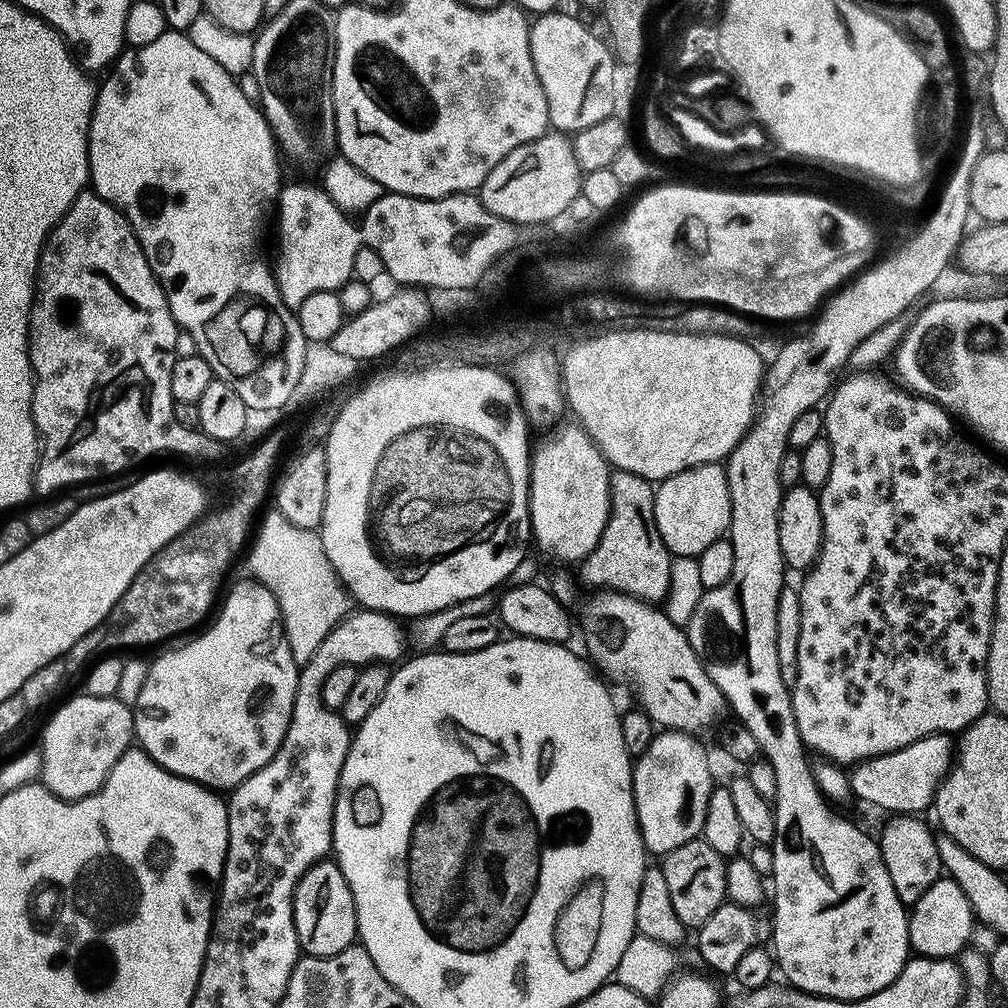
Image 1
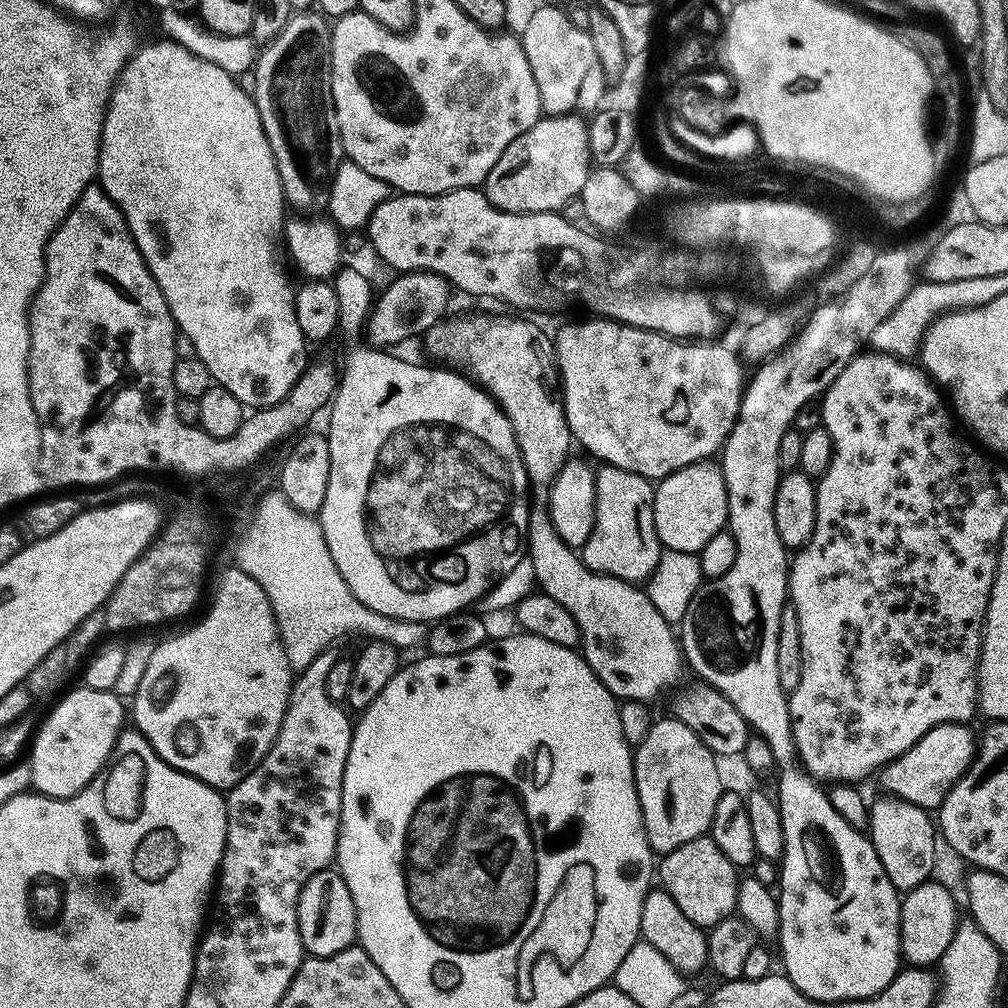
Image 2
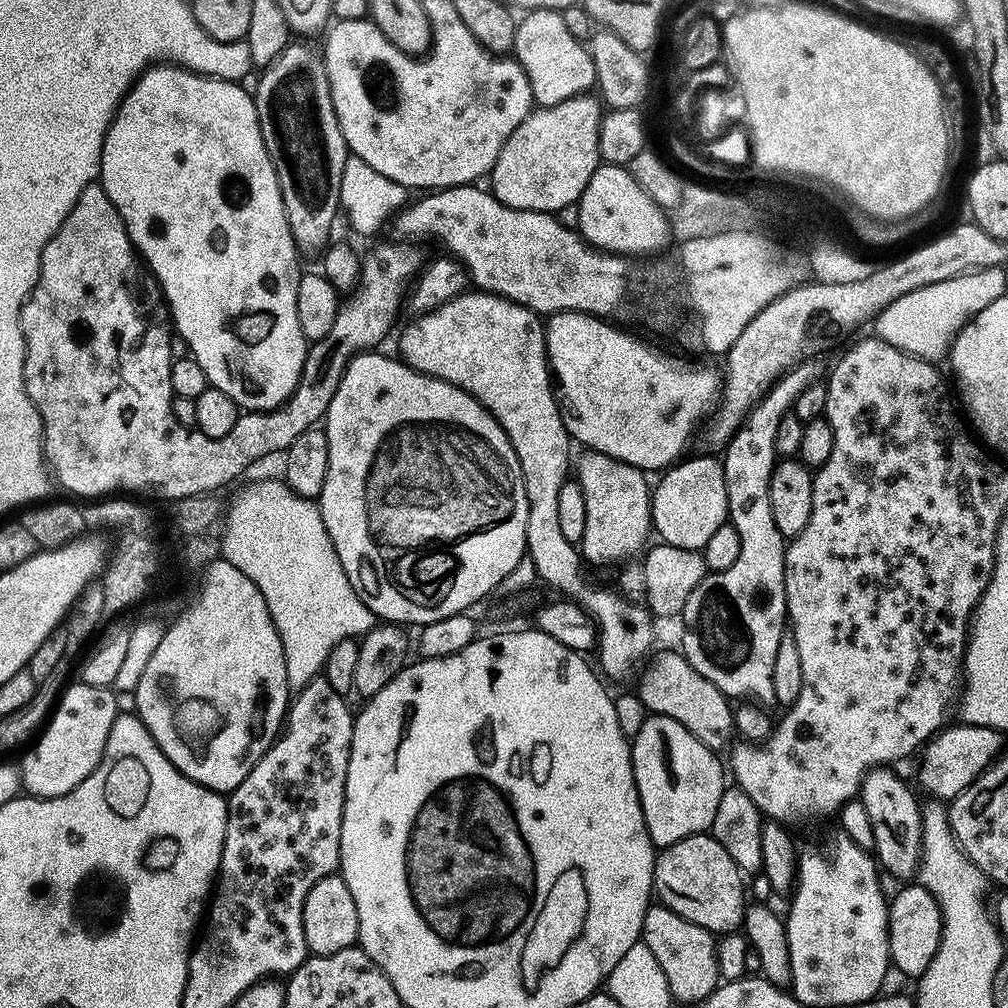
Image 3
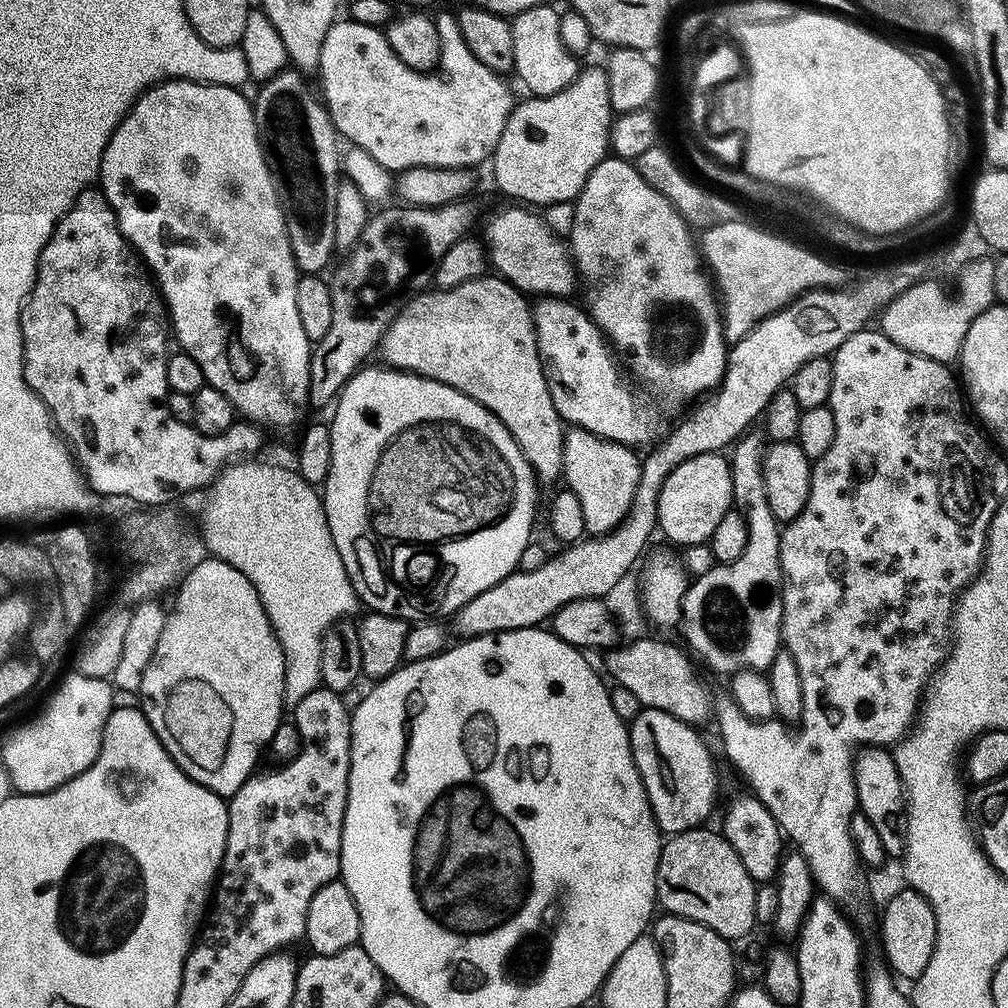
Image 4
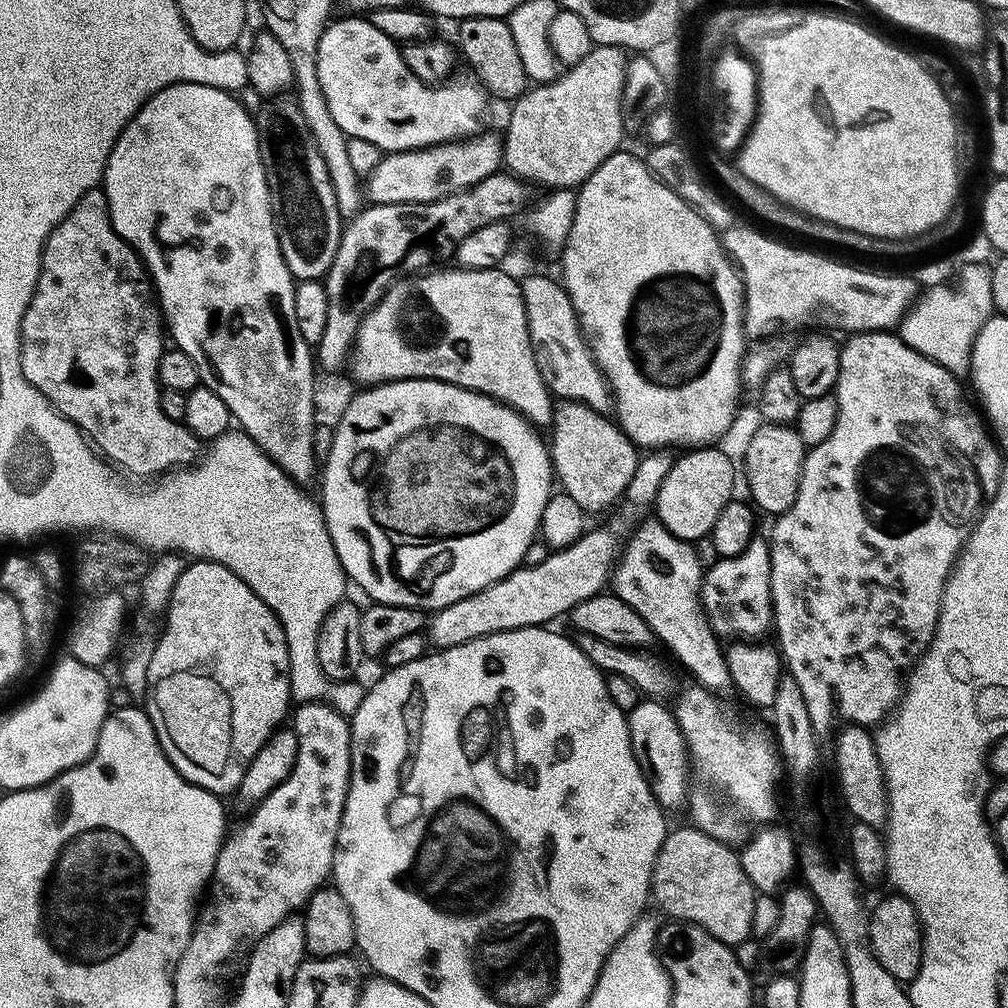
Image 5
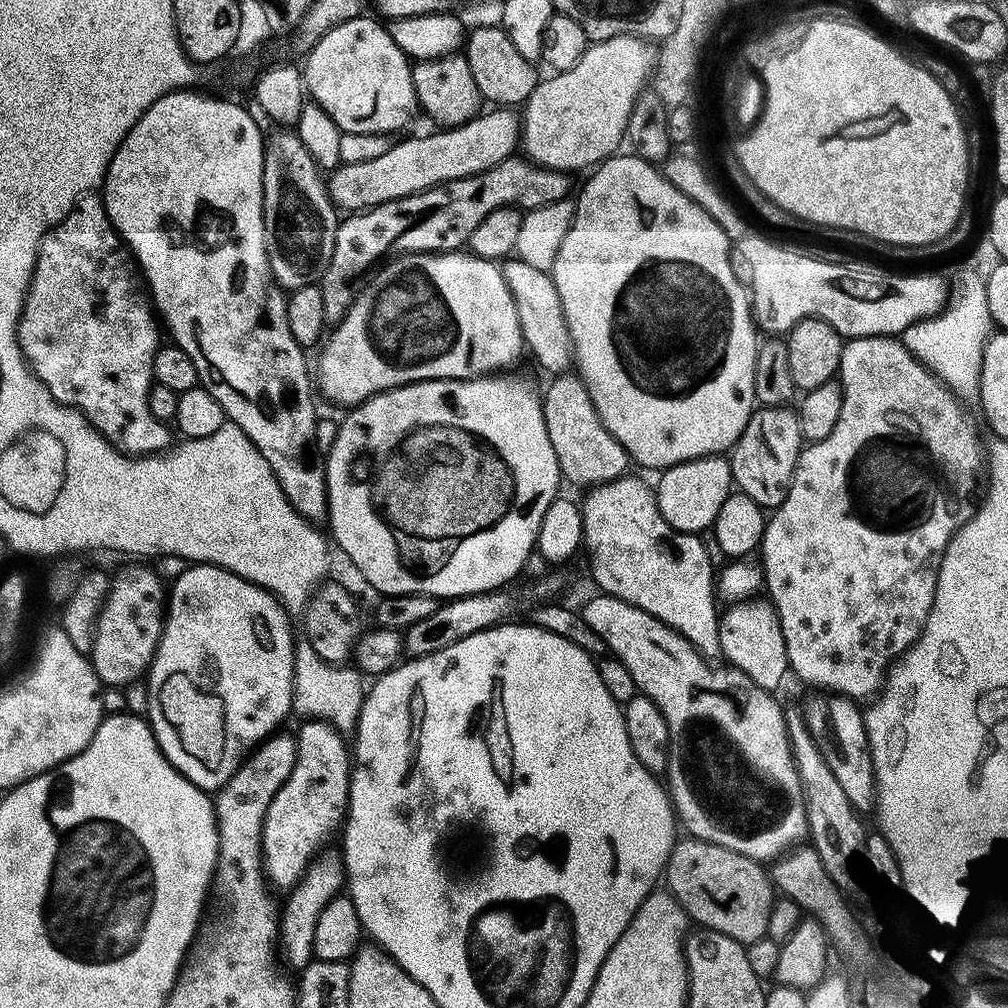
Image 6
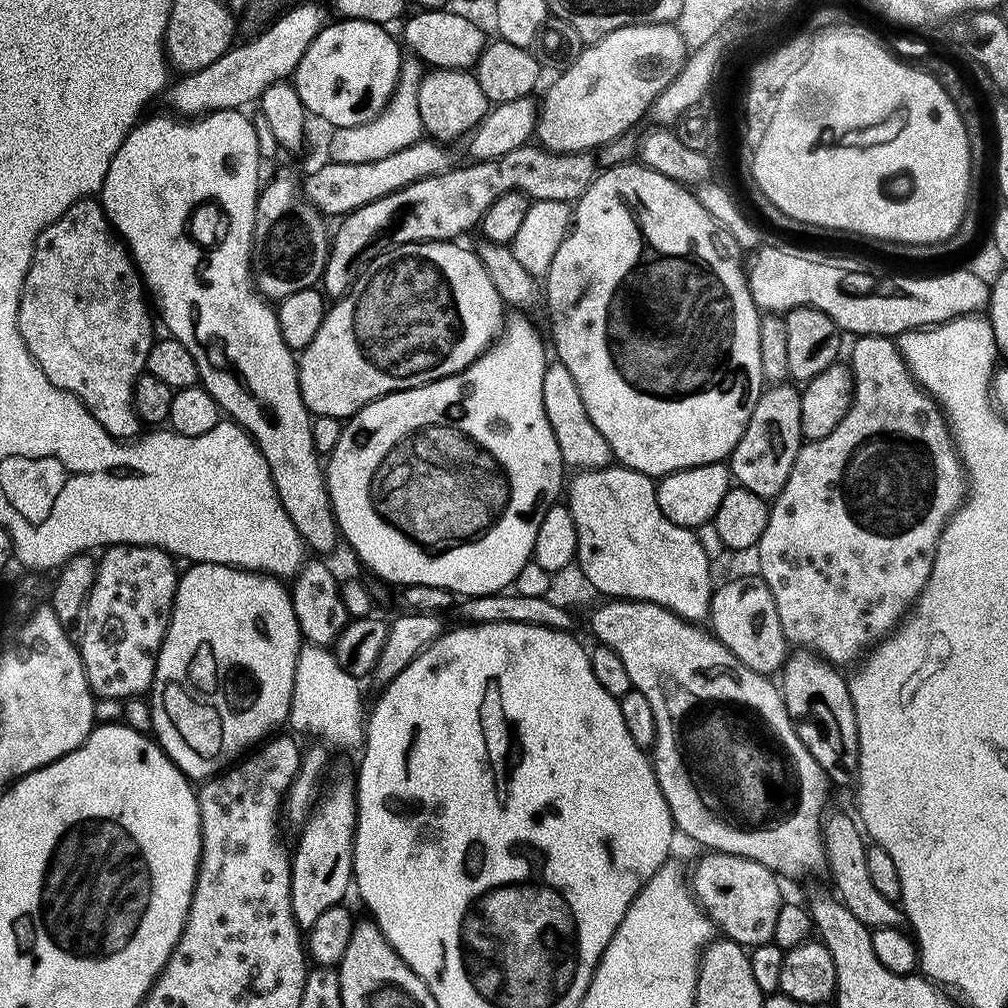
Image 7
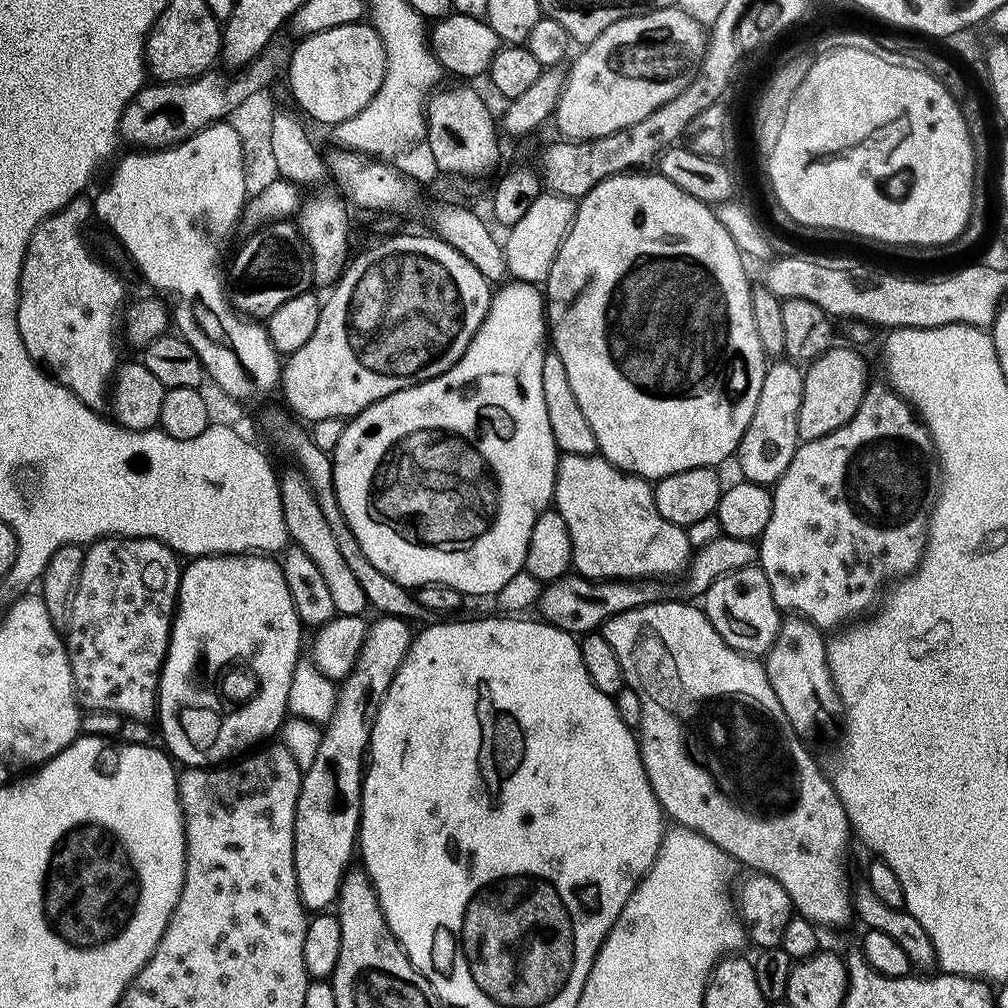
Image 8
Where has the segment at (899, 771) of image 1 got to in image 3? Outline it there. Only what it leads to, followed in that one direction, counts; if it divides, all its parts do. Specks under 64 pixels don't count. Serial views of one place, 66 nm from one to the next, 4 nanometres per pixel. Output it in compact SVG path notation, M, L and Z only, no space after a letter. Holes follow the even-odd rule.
M956 722L956 725L945 726L923 745L924 757L920 760L921 793L929 792L936 802L951 802L966 786L970 786L987 768L996 761L996 757L1005 751L1005 733L995 728Z

